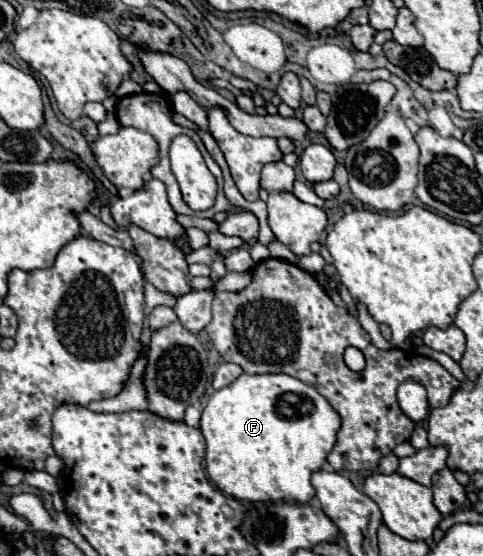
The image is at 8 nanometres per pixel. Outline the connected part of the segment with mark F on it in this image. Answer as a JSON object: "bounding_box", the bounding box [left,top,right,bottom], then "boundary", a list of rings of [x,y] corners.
{"bounding_box":[201,373,341,503],"boundary":[[[263,373],[263,375],[239,375],[227,387],[215,391],[201,415],[201,433],[207,443],[205,469],[211,481],[223,493],[239,501],[295,501],[309,503],[315,495],[311,475],[321,471],[323,461],[337,441],[341,427],[339,413],[329,401],[311,385],[285,375],[285,373]]]}

